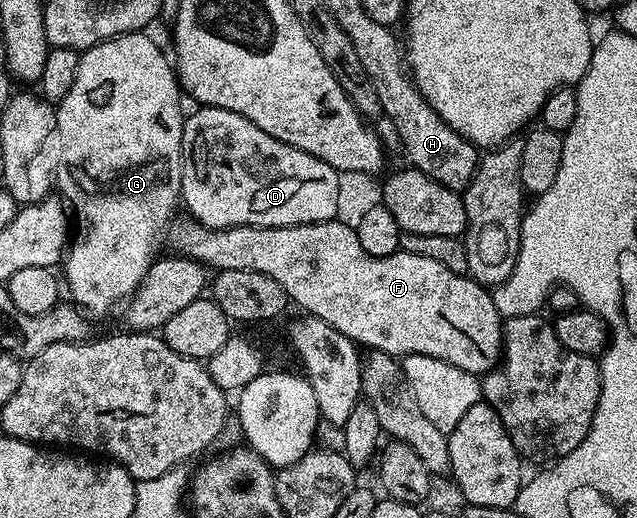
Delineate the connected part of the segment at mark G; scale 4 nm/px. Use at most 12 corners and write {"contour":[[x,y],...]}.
{"contour":[[145,31],[56,106],[69,299],[133,297],[182,194],[182,100]]}

